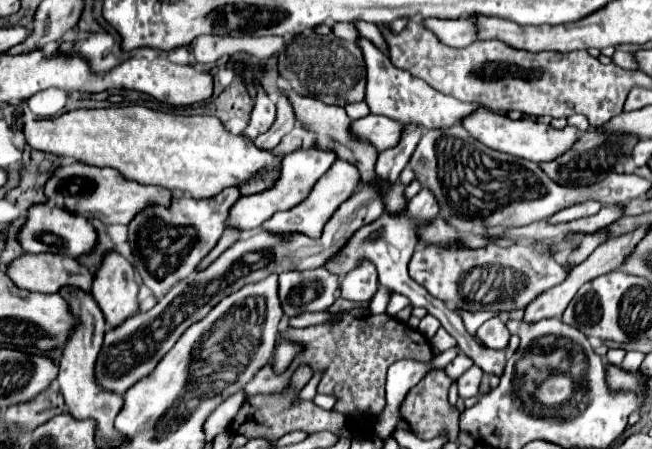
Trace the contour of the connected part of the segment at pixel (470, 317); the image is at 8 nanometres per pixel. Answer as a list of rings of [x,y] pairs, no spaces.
[[[459,311],[461,313],[461,317],[463,317],[463,323],[465,323],[465,327],[467,327],[467,331],[471,333],[473,338],[482,346],[486,347],[475,335],[475,331],[477,331],[477,327],[483,323],[483,321],[487,321],[487,319],[491,319],[491,317],[495,317],[495,315],[501,315],[501,313],[495,313],[495,311],[477,311],[477,313],[467,313],[467,311]]]

